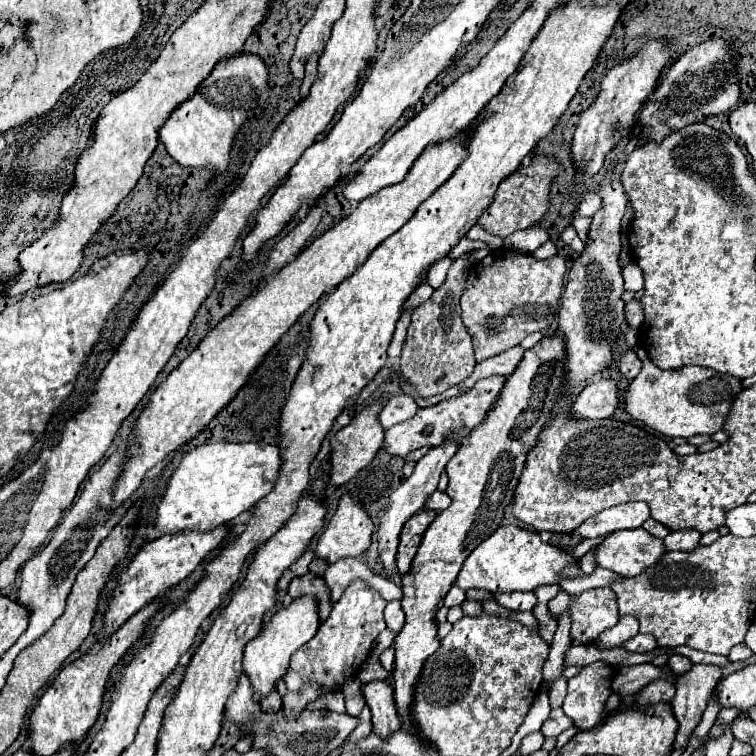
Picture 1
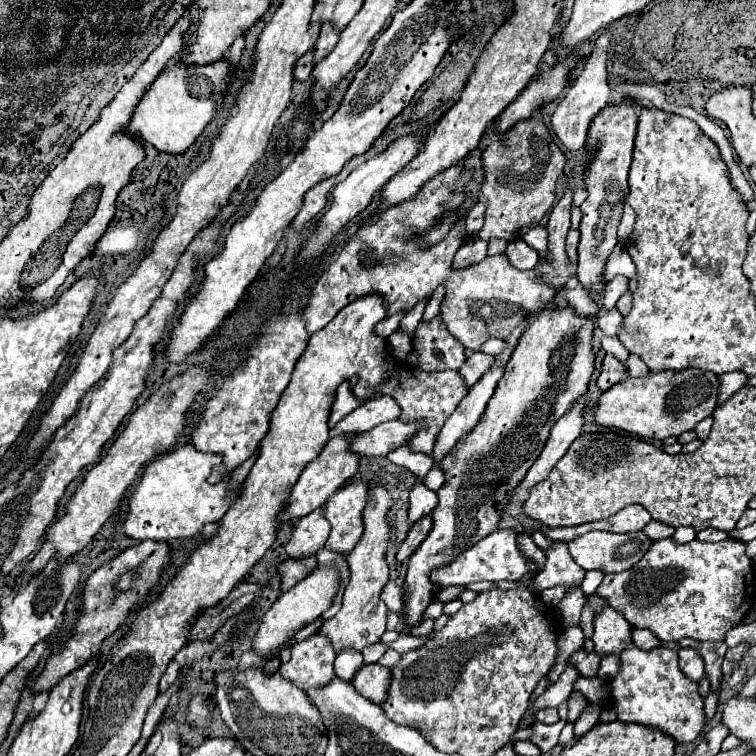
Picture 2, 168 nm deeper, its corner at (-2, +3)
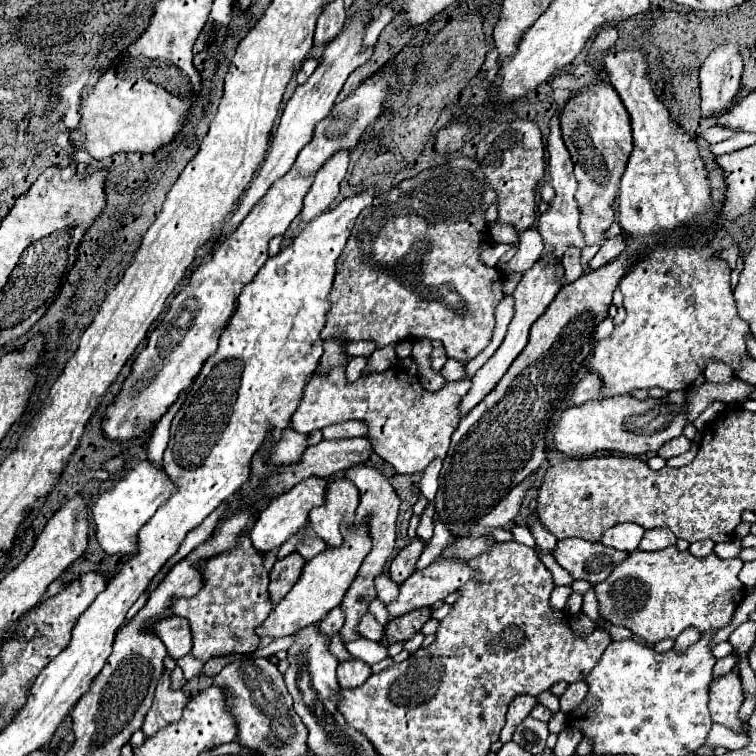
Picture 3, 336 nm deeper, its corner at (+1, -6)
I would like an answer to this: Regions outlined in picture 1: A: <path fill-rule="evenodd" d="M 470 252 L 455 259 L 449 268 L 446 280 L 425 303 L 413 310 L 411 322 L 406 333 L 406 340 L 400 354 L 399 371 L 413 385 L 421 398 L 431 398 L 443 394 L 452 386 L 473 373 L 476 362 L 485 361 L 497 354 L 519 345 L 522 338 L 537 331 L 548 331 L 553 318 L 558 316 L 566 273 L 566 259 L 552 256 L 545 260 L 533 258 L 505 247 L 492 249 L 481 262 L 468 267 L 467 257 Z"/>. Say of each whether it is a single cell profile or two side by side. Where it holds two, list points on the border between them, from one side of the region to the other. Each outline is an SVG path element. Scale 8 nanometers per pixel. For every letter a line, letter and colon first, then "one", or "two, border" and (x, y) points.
A: two, border (469, 268), (460, 295), (459, 307), (460, 319), (471, 339), (473, 355), (476, 361)

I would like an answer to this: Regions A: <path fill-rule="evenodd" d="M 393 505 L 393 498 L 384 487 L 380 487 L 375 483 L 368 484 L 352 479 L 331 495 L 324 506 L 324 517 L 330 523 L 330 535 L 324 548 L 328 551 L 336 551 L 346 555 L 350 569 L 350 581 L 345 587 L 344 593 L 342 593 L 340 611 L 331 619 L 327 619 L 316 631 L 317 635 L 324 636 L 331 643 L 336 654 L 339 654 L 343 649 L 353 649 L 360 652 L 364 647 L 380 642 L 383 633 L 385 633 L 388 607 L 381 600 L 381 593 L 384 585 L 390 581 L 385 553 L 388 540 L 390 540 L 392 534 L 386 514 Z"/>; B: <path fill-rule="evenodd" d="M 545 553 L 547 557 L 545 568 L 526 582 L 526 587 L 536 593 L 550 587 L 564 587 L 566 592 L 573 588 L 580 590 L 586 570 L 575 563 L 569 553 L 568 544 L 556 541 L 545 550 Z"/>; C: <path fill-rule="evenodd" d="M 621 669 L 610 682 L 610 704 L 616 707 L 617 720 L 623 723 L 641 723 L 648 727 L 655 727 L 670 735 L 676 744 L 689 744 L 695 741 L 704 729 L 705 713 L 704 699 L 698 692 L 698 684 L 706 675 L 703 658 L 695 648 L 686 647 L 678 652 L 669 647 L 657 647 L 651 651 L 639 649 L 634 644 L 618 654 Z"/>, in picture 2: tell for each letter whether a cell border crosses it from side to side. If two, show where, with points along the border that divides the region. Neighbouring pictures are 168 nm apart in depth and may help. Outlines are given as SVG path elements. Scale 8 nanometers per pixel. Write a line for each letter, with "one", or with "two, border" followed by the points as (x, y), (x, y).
A: two, border (369, 484), (369, 499), (363, 510), (363, 532), (360, 539), (346, 555)
B: one
C: two, border (678, 652), (677, 660), (680, 670), (697, 684)

